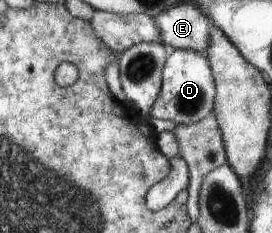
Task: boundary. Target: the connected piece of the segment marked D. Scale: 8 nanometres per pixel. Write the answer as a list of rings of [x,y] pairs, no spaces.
[[[175,49],[167,52],[162,70],[162,87],[155,101],[150,117],[161,121],[173,121],[177,125],[191,125],[205,119],[214,109],[215,83],[208,59],[201,53],[189,49]]]

